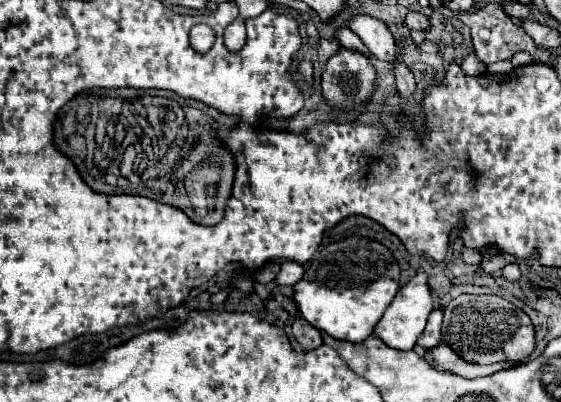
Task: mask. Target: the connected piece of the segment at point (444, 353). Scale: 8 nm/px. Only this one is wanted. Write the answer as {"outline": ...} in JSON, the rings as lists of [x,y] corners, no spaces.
{"outline":[[[439,343],[437,347],[433,347],[431,351],[431,357],[433,357],[433,365],[437,369],[443,369],[443,371],[451,371],[455,375],[461,375],[461,377],[483,377],[483,375],[491,375],[499,369],[507,369],[507,367],[513,367],[515,363],[495,363],[495,365],[475,365],[475,363],[467,363],[463,359],[459,359],[459,355],[455,355],[451,351],[451,347],[447,347],[447,343]]]}

